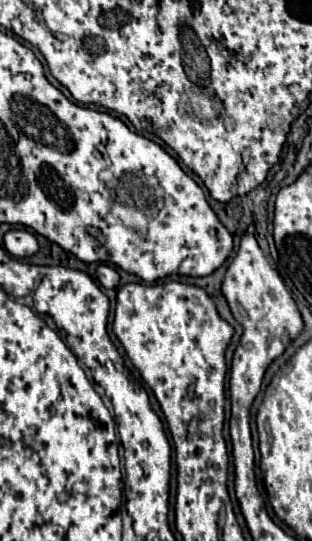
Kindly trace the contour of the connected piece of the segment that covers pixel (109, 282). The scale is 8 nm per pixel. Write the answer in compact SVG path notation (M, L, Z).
M99 265L95 269L95 277L99 279L99 283L105 287L105 289L115 289L117 283L119 283L119 273L109 267L109 265Z

